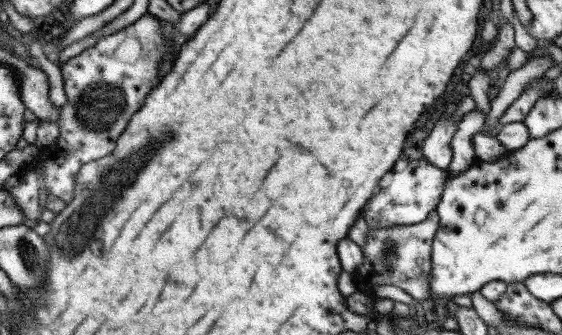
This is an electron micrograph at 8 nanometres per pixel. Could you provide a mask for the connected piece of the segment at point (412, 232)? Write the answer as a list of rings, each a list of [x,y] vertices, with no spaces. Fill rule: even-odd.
[[[438,209],[422,223],[416,225],[396,225],[392,229],[371,229],[368,245],[364,247],[366,262],[356,271],[358,290],[378,299],[377,289],[384,285],[394,285],[404,289],[410,296],[427,304],[431,298],[430,275],[433,268],[433,247],[440,231],[441,215]]]

